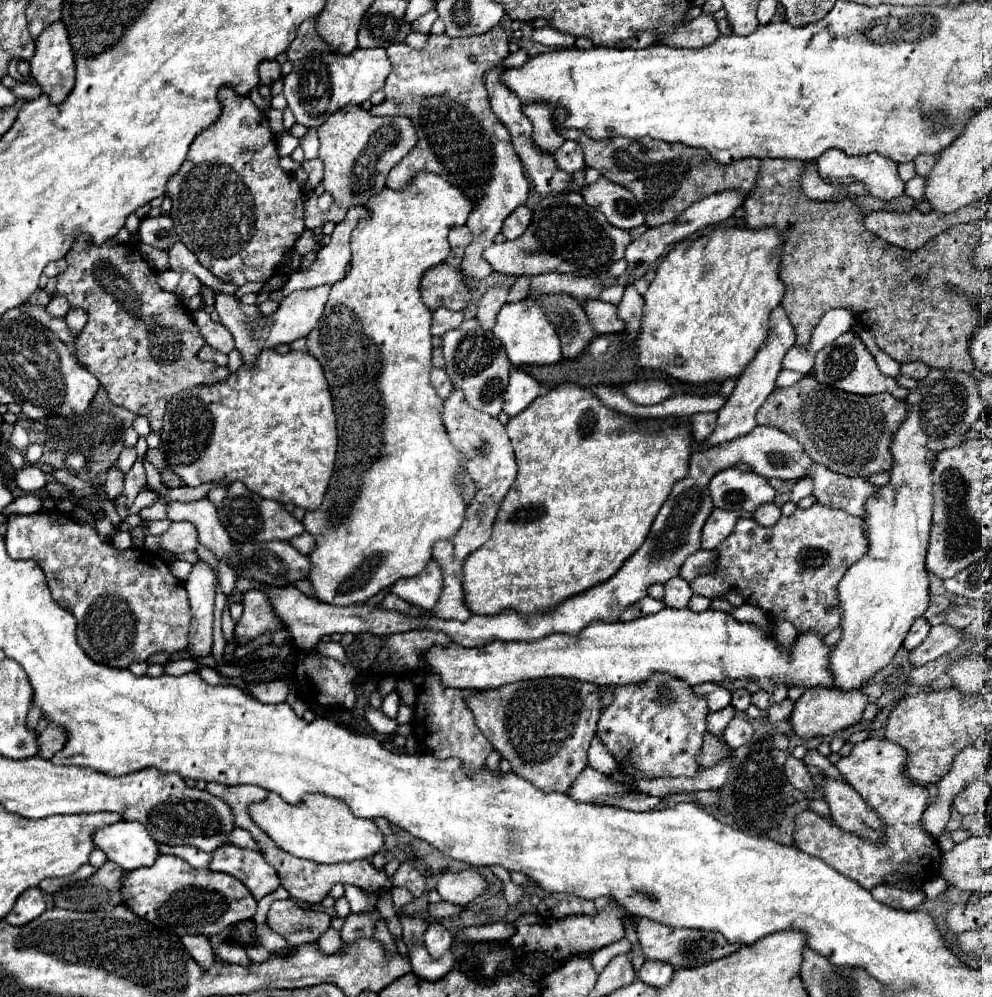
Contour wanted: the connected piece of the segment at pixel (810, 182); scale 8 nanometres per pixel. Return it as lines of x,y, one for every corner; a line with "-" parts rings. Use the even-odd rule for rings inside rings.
807,163
807,165
805,165
805,171
801,173
799,185
801,185
803,193
805,193
809,199
817,199
817,201
831,199
837,191
853,191
855,195
869,195
867,187
861,187
859,183
853,183
853,187
833,187
833,185
825,183
825,181
817,175
815,163

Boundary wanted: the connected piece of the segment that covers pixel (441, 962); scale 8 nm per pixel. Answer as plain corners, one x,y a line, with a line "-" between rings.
421,943
409,945
409,959
413,965
413,973
427,981
437,981
437,979
445,977
445,973
449,973
451,967
455,965
453,951
447,951
441,959
431,959
425,945
421,945

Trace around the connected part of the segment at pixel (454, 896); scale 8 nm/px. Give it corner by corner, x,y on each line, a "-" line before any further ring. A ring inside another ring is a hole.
461,871
461,873
443,873
437,891
443,897
443,901
455,903
455,905
467,905
475,897
483,895
487,891
489,883
487,879
477,871

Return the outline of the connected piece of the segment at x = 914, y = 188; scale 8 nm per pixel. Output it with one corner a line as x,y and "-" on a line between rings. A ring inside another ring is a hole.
916,176
905,183
905,194
909,195
915,203
919,203
924,199
926,180
924,177

